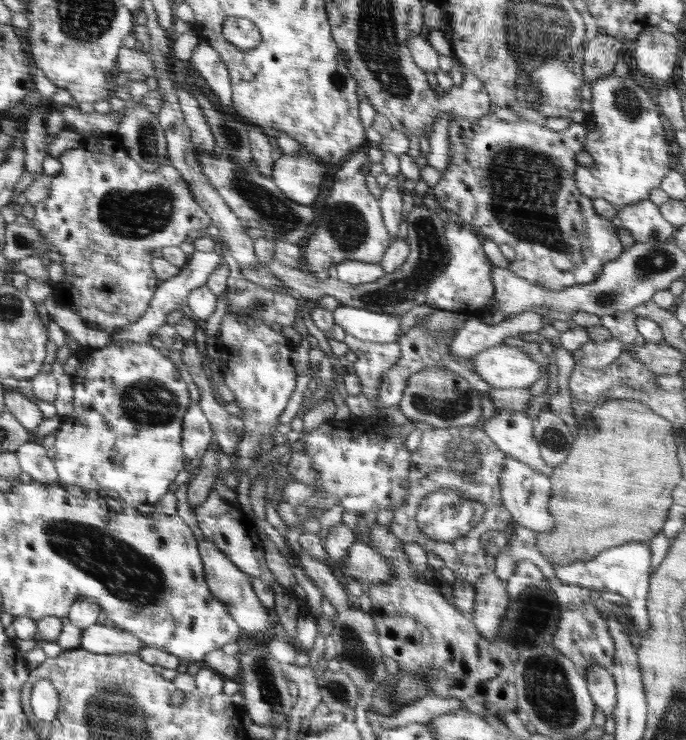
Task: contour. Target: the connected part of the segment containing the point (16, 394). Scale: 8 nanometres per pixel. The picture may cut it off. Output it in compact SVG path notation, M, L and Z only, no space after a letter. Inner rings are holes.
M4 388L3 393L5 410L11 412L26 430L36 430L44 419L44 415L38 409L38 405L32 402L30 398L26 398L18 388L11 390Z

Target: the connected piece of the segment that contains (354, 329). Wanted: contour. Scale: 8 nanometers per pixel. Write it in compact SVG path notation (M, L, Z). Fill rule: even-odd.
M340 305L332 312L332 317L334 317L334 324L339 324L344 332L350 333L364 341L379 343L398 342L400 332L402 332L400 329L401 315L377 313L376 311L354 308L353 306Z

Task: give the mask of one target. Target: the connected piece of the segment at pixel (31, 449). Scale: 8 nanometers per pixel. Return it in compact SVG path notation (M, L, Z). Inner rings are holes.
M38 440L22 443L16 450L18 464L32 481L42 483L56 483L57 472L51 451L47 451Z

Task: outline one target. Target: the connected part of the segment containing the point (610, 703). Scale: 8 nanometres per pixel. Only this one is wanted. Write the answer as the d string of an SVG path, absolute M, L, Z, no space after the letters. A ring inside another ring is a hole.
M592 664L585 671L585 679L591 699L596 707L602 710L606 716L614 715L616 709L617 690L614 677L598 664Z

